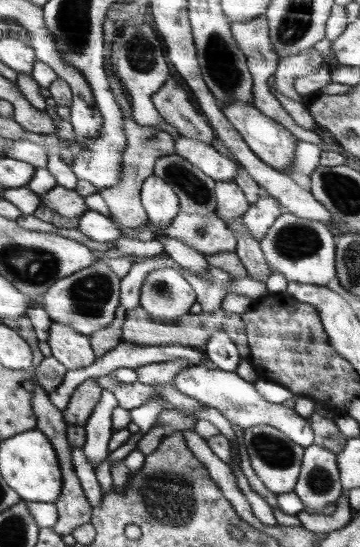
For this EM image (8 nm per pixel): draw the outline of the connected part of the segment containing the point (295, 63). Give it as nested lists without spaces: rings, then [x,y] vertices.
[[[314,47],[295,56],[282,58],[273,76],[275,83],[272,88],[287,98],[302,101],[302,95],[292,89],[292,82],[298,76],[305,76],[321,70],[321,66],[324,64],[332,66],[331,62],[325,62],[324,56]]]

